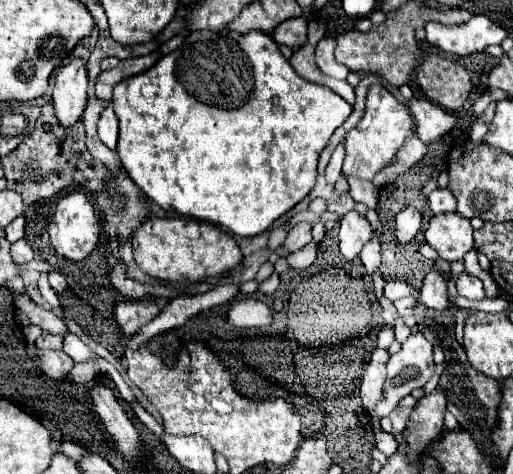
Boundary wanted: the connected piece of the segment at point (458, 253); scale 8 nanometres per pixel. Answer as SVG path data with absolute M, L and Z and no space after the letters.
M439 213L429 221L425 241L445 261L459 261L473 249L473 227L469 219L457 213Z

